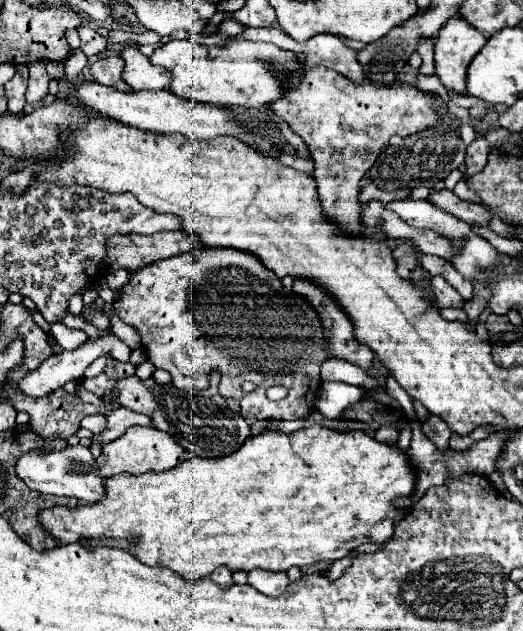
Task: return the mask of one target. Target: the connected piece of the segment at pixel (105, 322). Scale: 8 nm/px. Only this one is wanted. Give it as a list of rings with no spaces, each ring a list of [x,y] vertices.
[[[83,309],[83,317],[89,319],[97,329],[109,327],[109,317],[107,317],[103,311],[97,311],[97,309]]]

